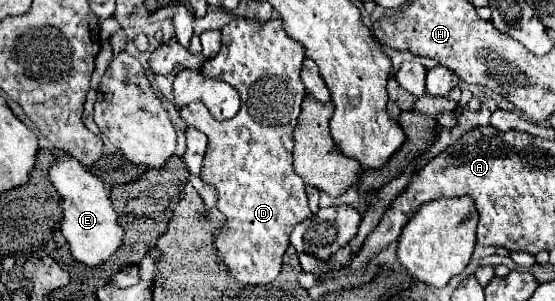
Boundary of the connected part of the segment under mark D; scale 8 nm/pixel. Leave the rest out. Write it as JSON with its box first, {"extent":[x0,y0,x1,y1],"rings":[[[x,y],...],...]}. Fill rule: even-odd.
{"extent":[180,17,312,285],"rings":[[[234,17],[228,25],[222,27],[222,47],[220,51],[206,59],[206,77],[220,79],[238,89],[242,107],[228,119],[218,123],[206,109],[204,103],[190,103],[180,109],[180,117],[190,125],[202,131],[208,137],[208,149],[204,157],[202,181],[212,185],[218,193],[216,209],[224,213],[226,223],[214,235],[214,251],[218,261],[226,271],[244,285],[264,285],[272,283],[282,267],[282,255],[290,245],[290,233],[300,223],[306,221],[312,213],[308,209],[308,199],[304,191],[304,181],[296,175],[292,167],[292,143],[294,143],[294,125],[300,115],[300,103],[306,95],[304,83],[300,81],[302,61],[306,57],[304,45],[292,41],[284,33],[284,25],[278,19],[268,21],[248,21],[246,17]]]}

